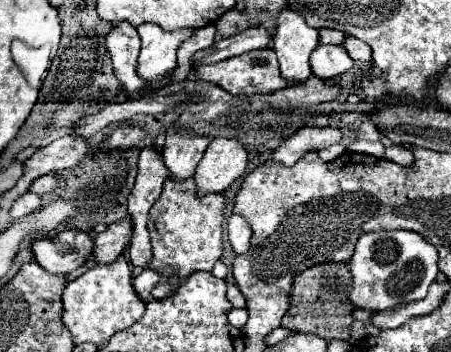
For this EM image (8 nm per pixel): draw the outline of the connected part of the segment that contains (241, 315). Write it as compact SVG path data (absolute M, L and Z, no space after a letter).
M245 308L232 309L228 314L228 321L236 328L243 328L248 320L248 312Z

